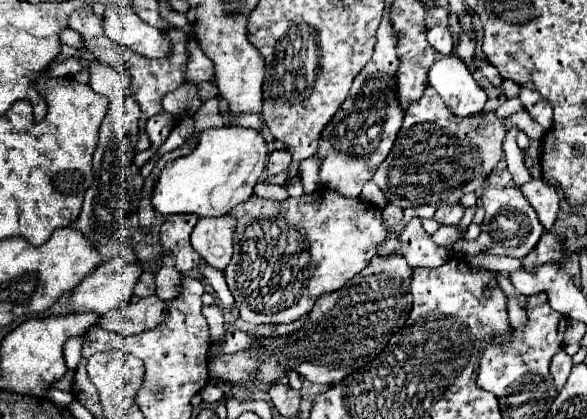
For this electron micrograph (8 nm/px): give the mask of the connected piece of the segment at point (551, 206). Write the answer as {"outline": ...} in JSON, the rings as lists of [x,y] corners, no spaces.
{"outline":[[[531,180],[525,186],[521,186],[523,196],[531,202],[535,208],[541,224],[545,228],[551,228],[559,214],[559,194],[557,188],[545,180]]]}

